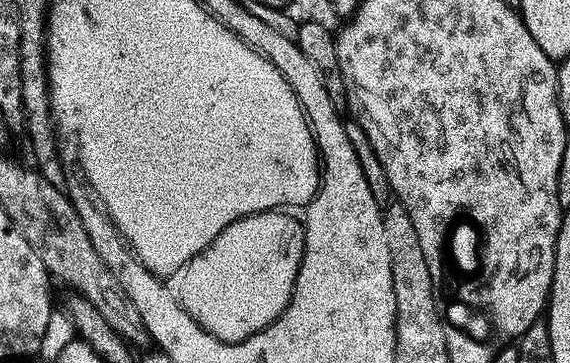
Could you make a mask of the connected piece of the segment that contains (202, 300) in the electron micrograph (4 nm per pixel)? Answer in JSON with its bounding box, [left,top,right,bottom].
[178,217,302,344]

